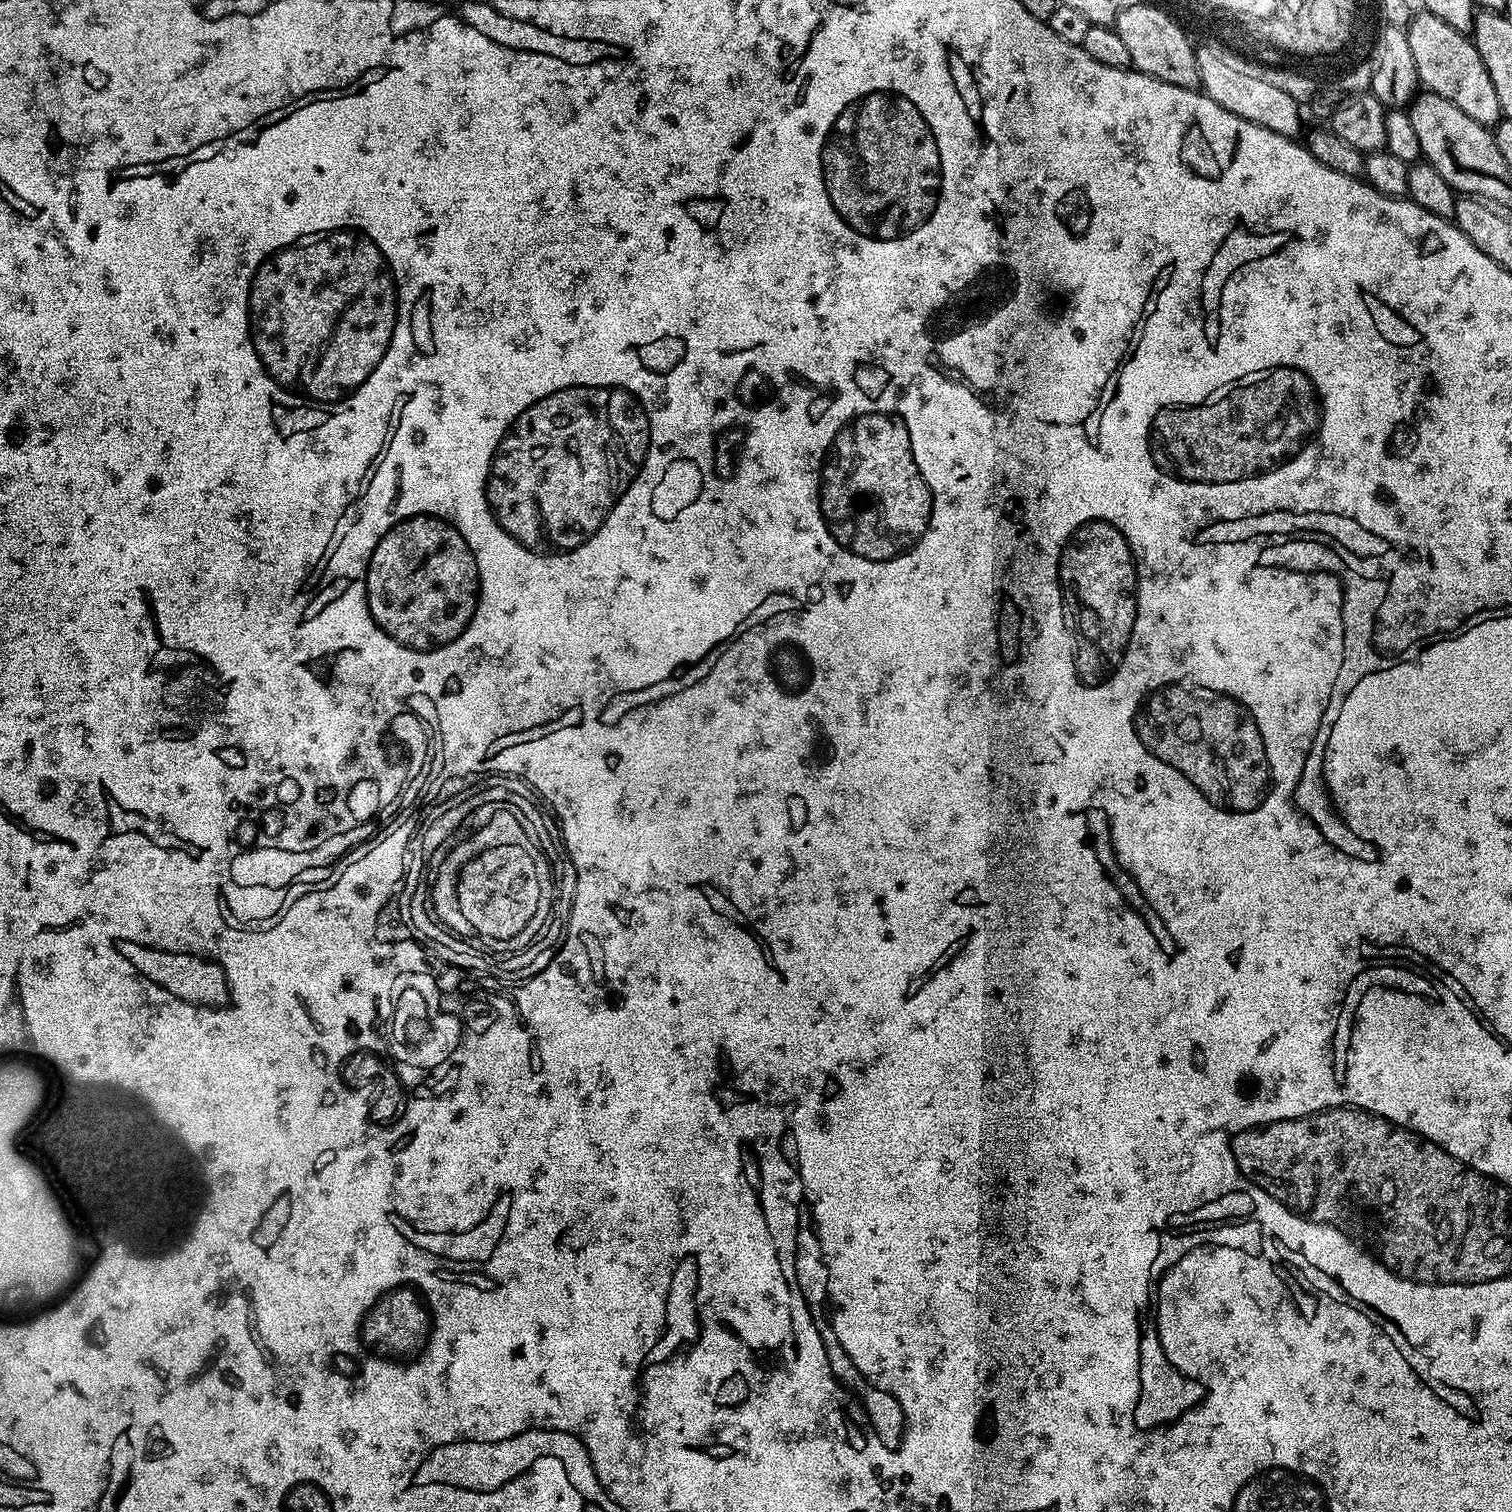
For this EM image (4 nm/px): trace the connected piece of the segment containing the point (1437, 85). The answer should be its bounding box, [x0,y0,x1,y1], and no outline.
[1406,10,1502,129]

